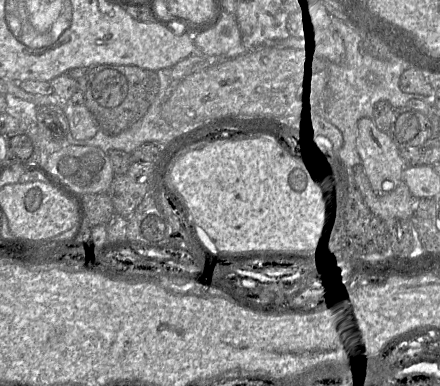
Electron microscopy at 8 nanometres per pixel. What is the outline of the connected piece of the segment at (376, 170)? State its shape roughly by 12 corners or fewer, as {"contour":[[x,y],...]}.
{"contour":[[373,119],[358,123],[356,148],[381,197],[402,182],[405,162]]}

